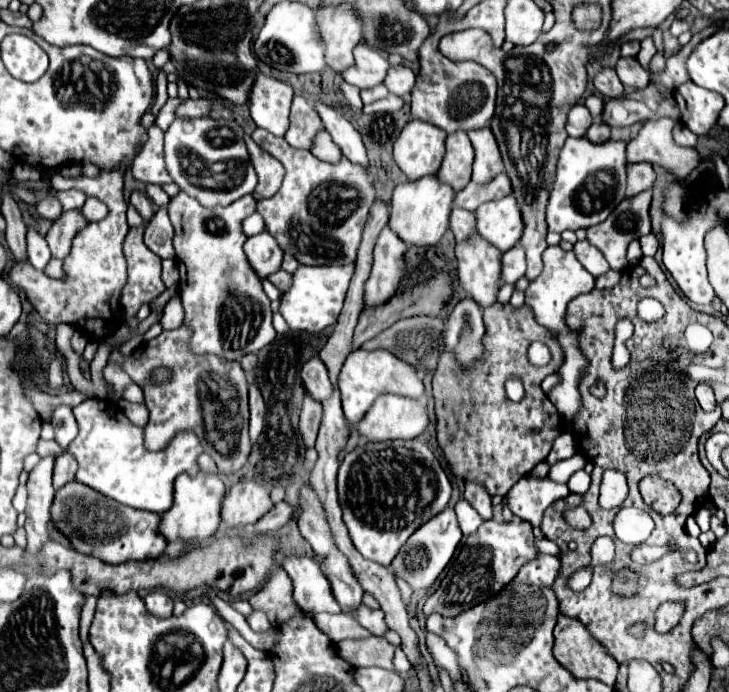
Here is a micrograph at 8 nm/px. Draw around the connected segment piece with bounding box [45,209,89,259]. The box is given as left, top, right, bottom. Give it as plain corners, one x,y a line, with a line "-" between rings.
79,209
75,211
65,211
61,217
51,225
49,233
45,235
51,255
57,259
65,259
71,251
71,241
73,237
87,225
89,221
81,215

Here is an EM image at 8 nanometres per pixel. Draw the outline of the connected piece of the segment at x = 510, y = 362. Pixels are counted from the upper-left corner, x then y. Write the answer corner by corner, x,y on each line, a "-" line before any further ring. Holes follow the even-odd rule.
495,303
491,307
483,309
483,321
485,321
485,335
483,335
483,355
481,359
477,359
473,365
463,367
461,363
457,363
455,353
453,351
445,351
441,357
441,367
435,371
435,379
433,379
433,393
435,393
435,429
437,429
437,443
443,449
443,455
453,471
455,477
463,479
463,481
477,481
479,485
483,485
487,489
489,495
507,495
509,489
539,463
545,461
545,457
551,451
553,441
563,433
563,417
561,413
555,409
555,405
547,399
547,395
541,389
541,381
559,371
559,367
563,365
563,349
559,345
559,341
555,339
553,333
549,333
549,329
541,327
529,305
523,307
511,307
511,303
-
533,341
543,341
547,343
549,351
551,351
551,363
545,367
533,367
527,359
527,349
-
519,375
523,379
525,385
525,399
521,403
513,403
511,399
507,399
505,395
505,387
503,383
507,381
507,377
-
531,429
539,429
535,435
531,433

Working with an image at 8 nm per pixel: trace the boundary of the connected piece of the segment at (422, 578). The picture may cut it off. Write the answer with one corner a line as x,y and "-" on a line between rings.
447,507
445,511
441,511
441,515
435,515
433,519
429,519
429,523
419,527
405,541
405,547
401,547
401,551
393,559
391,569
393,569
395,577
403,579
413,591
421,591
421,589
427,591
435,583
439,573
445,569
449,559
453,557
459,541
461,541
461,529
457,525
455,511
451,507

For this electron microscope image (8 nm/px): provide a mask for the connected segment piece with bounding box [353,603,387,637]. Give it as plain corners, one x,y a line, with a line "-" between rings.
359,605
359,607
355,607
353,609
353,615
357,617
357,621
365,627
365,629
369,629
373,635
383,635
385,631
387,631
387,625
385,625
385,619
383,619
383,615
381,615
381,609
369,609
367,605

